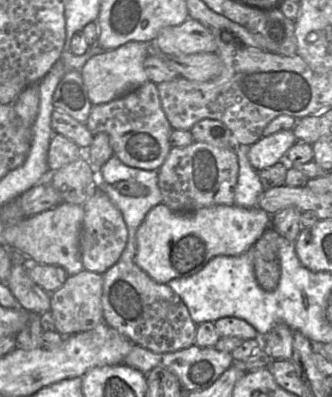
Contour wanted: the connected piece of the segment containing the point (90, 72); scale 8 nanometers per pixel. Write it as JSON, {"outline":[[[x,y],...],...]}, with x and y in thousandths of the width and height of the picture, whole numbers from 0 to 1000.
{"outline":[[[392,103],[349,123],[295,134],[253,161],[244,186],[280,264],[370,244],[449,204],[431,159],[452,136],[458,108],[464,106]]]}

